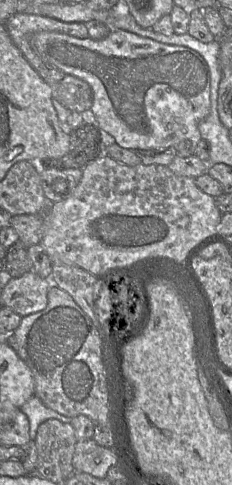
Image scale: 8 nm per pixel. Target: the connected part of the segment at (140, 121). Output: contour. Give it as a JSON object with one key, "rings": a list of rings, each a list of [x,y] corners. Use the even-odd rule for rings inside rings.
{"rings":[[[112,29],[110,34],[101,40],[94,40],[90,37],[80,39],[61,32],[39,31],[31,35],[30,44],[33,50],[46,64],[54,66],[66,74],[78,77],[86,81],[91,86],[94,94],[94,101],[91,109],[96,117],[96,120],[100,128],[112,135],[118,145],[131,150],[169,148],[174,149],[178,157],[188,157],[194,155],[196,146],[202,139],[198,125],[200,121],[208,116],[211,106],[210,71],[205,59],[198,52],[185,46],[161,43],[120,29]]]}

